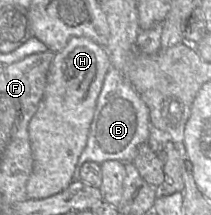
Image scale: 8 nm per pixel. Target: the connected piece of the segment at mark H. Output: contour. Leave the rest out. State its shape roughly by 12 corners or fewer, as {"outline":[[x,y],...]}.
{"outline":[[71,37],[28,125],[28,199],[72,182],[110,68]]}

